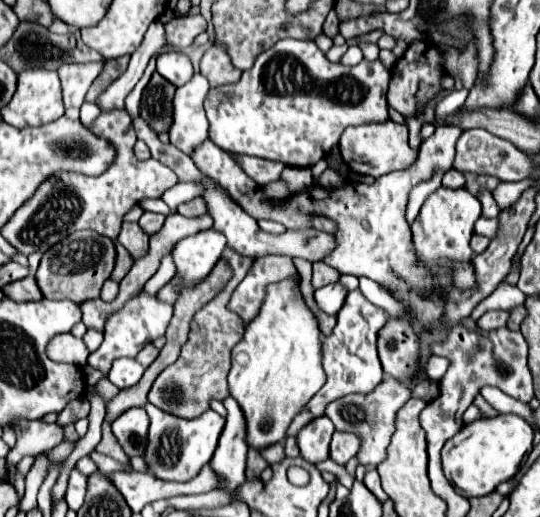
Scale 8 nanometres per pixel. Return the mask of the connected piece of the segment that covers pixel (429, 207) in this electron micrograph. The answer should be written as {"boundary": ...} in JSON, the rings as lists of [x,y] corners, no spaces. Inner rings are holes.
{"boundary":[[[437,188],[421,206],[419,216],[411,224],[413,242],[417,254],[425,262],[433,262],[435,258],[449,258],[453,262],[467,262],[473,258],[473,250],[469,248],[469,240],[473,236],[473,224],[481,216],[481,202],[465,188]]]}

